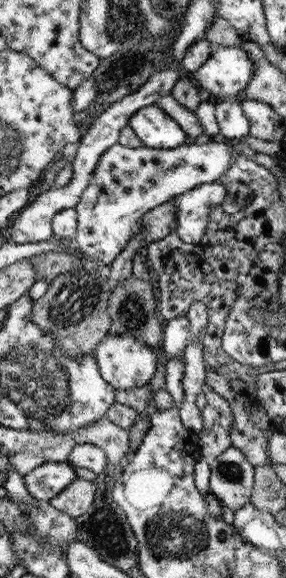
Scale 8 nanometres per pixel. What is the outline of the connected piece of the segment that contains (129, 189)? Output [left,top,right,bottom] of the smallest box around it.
[73,138,244,268]

